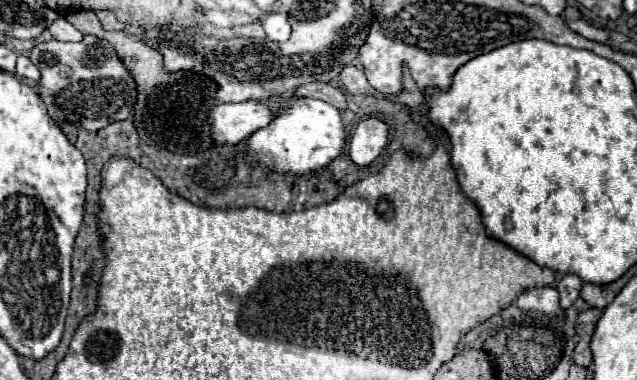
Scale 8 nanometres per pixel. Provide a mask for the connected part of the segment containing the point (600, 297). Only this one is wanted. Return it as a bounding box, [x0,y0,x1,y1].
[579,284,609,308]

